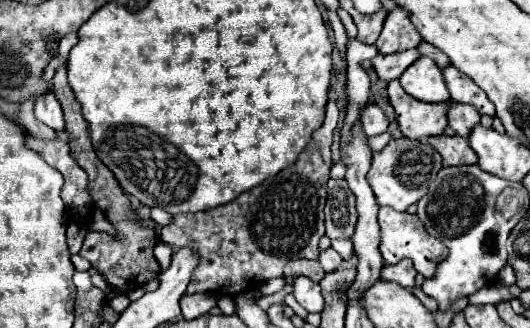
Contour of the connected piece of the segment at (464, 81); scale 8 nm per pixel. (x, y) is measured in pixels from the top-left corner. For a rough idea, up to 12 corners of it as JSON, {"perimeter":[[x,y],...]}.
{"perimeter":[[456,67],[442,69],[452,101],[496,117],[484,91]]}

